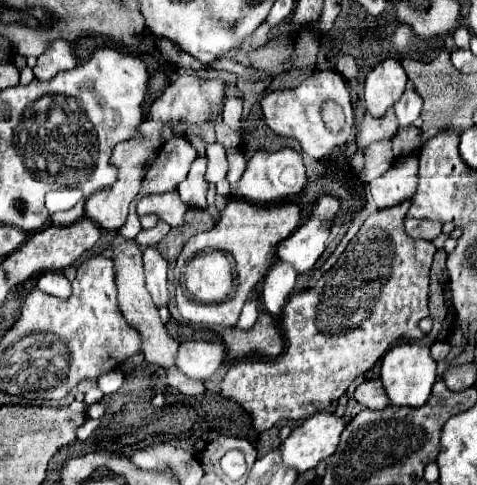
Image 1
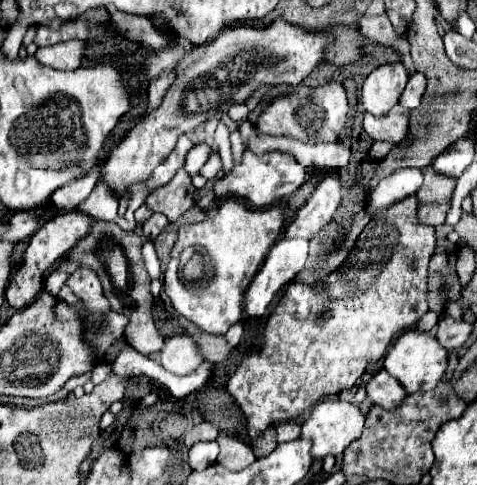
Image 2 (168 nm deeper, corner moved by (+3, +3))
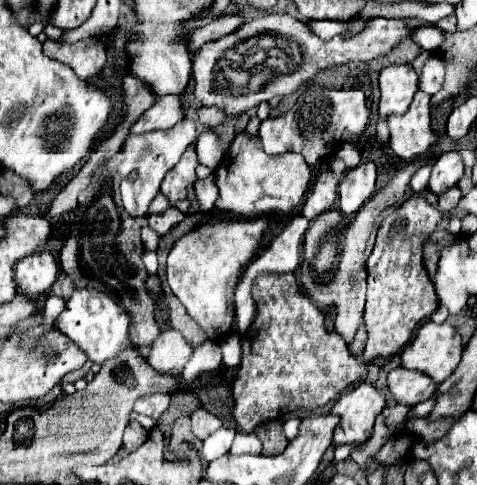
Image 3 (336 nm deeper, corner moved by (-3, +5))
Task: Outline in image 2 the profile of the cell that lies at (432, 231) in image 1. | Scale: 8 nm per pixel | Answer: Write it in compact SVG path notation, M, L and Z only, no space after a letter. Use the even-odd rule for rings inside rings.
M427 203L427 205L419 205L419 219L423 225L443 225L445 223L445 215L449 211L451 203Z

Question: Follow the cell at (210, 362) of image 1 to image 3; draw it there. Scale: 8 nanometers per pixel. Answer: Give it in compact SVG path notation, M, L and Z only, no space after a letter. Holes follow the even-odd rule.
M165 329L147 349L147 363L159 373L179 375L193 355L193 347L187 345L183 335L175 329Z

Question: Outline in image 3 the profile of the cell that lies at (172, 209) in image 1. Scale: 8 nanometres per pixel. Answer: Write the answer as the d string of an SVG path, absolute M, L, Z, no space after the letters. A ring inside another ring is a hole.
M189 147L181 161L165 175L163 183L161 183L161 193L171 201L171 205L175 205L181 199L187 199L187 187L191 187L197 181L195 175L195 167L197 167L197 153L193 147Z

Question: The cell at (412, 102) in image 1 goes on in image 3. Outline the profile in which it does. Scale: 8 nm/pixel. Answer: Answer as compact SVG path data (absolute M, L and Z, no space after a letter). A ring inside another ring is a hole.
M431 55L419 75L419 89L423 89L423 93L427 93L427 95L435 95L443 85L443 75L445 75L443 61L439 57Z

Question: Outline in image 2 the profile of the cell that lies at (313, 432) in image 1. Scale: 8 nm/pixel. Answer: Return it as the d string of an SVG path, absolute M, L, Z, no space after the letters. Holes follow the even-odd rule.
M341 399L323 401L323 403L317 403L313 407L311 417L303 423L301 437L307 437L307 439L313 441L311 455L315 459L317 457L325 457L325 455L341 455L349 447L351 441L355 441L355 439L361 437L363 425L365 425L365 413L355 403L341 401Z

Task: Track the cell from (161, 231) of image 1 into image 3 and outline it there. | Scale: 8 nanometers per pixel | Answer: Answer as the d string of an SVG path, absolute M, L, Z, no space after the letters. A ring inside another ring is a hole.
M167 209L163 213L157 213L157 215L149 215L149 227L153 231L157 231L159 235L165 235L169 229L173 229L185 215L179 211L179 209Z

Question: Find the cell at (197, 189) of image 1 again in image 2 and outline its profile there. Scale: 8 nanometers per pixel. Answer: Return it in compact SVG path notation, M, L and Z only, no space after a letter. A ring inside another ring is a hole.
M197 143L191 147L191 151L187 153L187 161L185 161L185 169L189 171L189 175L199 173L199 169L205 165L209 153L211 153L211 147L207 143Z

